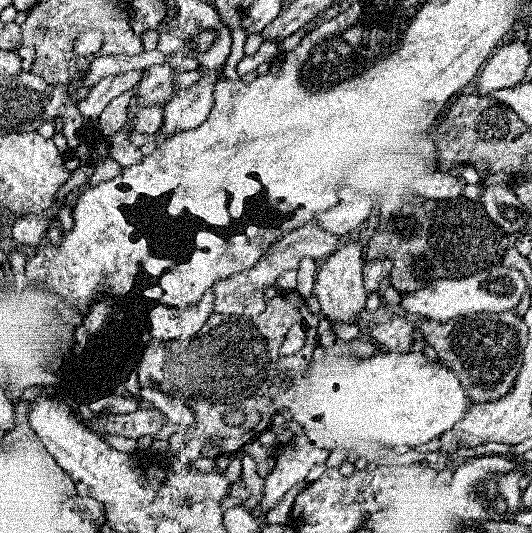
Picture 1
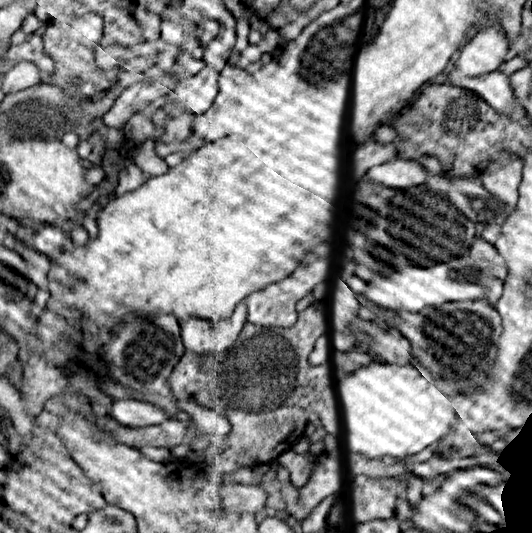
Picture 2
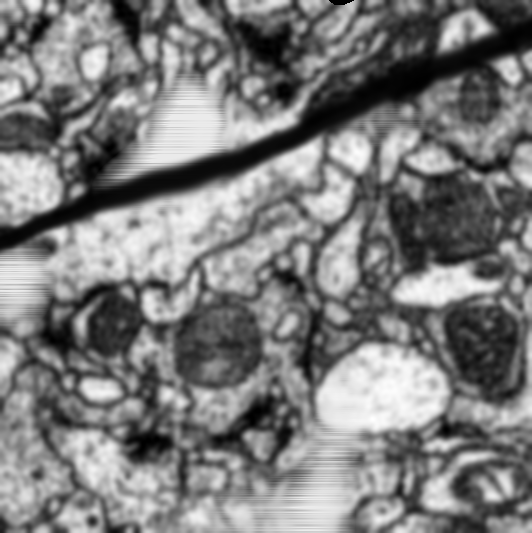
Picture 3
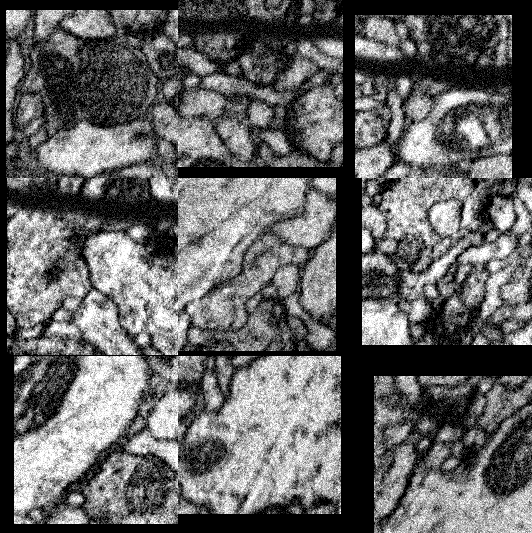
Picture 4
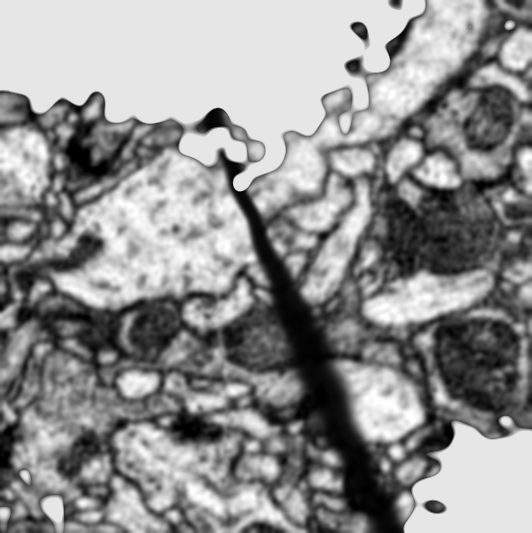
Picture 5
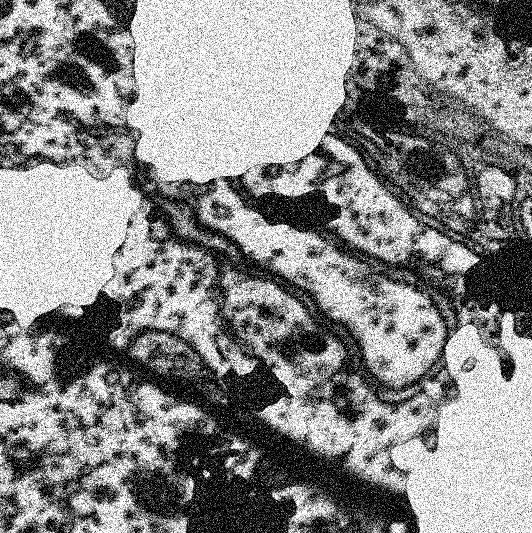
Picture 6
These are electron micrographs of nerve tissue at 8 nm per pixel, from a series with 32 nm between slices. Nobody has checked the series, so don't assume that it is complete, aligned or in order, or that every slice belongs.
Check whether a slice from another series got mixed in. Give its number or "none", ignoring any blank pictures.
6

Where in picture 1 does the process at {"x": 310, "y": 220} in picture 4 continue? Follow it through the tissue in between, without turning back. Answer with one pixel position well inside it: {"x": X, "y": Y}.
{"x": 355, "y": 207}

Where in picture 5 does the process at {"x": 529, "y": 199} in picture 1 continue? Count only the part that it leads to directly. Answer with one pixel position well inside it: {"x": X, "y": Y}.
{"x": 528, "y": 175}

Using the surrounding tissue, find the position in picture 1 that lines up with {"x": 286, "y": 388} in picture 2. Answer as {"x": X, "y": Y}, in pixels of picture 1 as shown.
{"x": 255, "y": 378}

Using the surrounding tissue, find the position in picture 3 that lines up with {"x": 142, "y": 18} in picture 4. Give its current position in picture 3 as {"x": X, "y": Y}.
{"x": 484, "y": 154}

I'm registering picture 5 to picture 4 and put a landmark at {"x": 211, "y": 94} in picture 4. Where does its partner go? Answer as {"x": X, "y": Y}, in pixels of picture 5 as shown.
{"x": 268, "y": 456}

